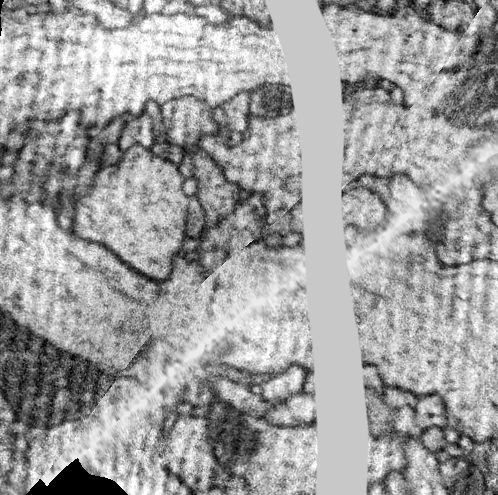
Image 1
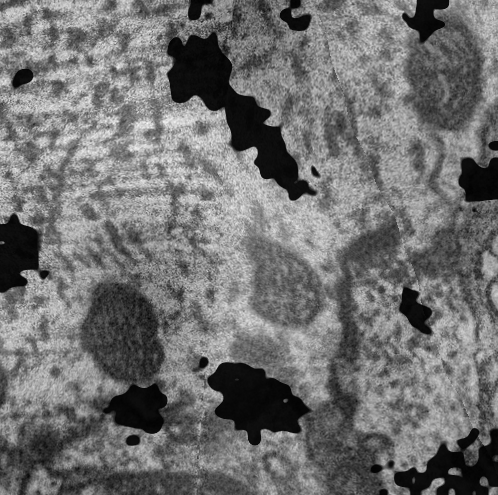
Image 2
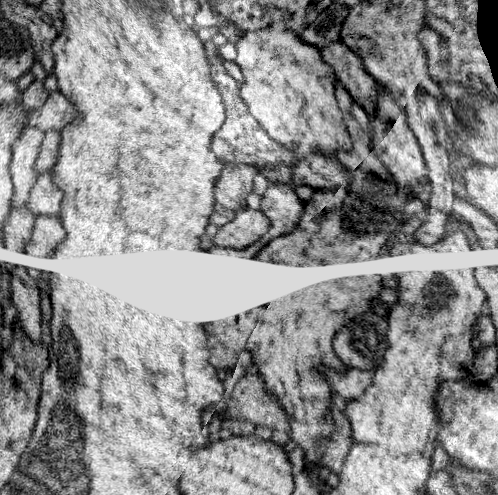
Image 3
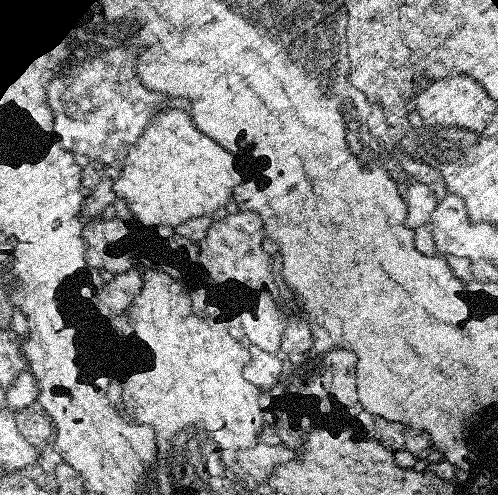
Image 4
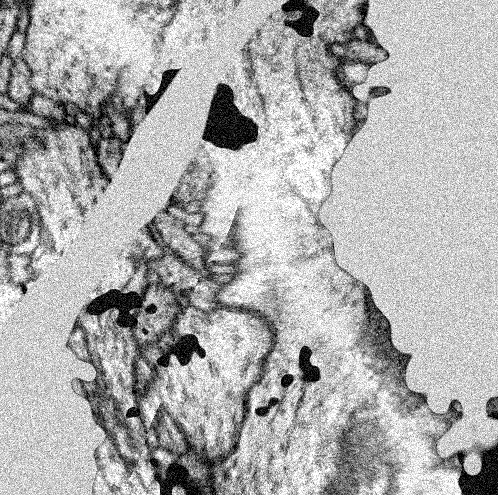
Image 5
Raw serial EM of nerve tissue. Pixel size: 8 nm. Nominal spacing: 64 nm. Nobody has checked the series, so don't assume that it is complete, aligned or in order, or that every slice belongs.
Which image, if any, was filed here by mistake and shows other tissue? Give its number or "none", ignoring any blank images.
2

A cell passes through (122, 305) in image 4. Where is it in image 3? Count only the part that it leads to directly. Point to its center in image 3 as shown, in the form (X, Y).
(347, 386)

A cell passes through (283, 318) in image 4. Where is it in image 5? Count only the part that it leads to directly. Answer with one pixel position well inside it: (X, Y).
(170, 227)

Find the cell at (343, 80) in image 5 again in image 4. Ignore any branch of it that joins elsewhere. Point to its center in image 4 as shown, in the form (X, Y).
(461, 267)

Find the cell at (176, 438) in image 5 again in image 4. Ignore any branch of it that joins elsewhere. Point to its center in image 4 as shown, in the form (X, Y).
(100, 195)

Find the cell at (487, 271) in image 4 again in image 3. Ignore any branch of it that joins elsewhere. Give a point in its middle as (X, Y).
(25, 149)

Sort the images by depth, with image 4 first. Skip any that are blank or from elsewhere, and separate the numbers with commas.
4, 1, 3, 5

